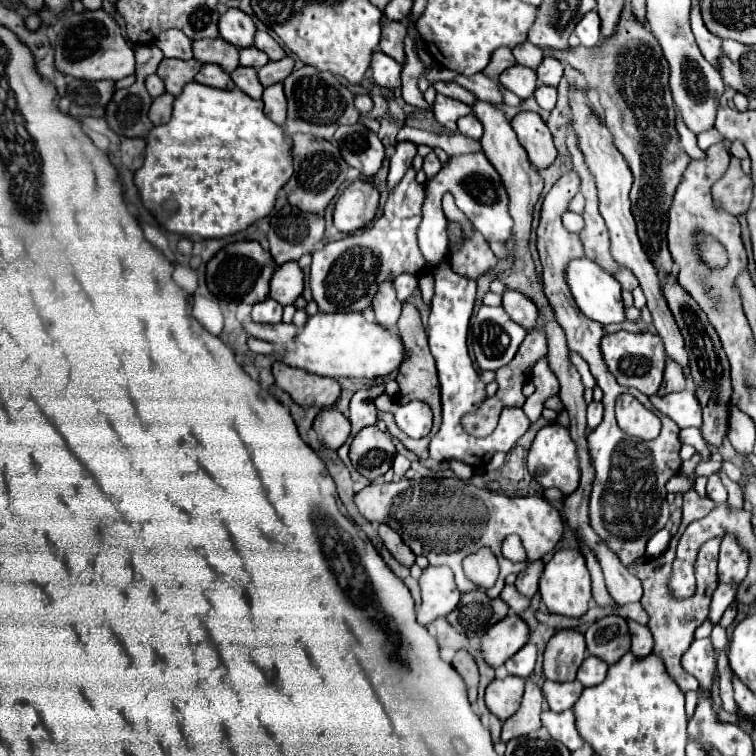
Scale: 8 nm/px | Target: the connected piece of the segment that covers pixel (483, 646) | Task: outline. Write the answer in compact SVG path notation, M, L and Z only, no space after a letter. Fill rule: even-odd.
M510 613L480 637L480 653L492 669L498 669L528 643L528 637L528 625L518 615Z

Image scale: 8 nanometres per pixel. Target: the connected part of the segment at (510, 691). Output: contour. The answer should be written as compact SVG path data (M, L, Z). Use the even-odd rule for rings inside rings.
M508 675L506 679L494 679L486 687L486 705L500 721L506 721L518 711L522 695L524 695L524 679Z

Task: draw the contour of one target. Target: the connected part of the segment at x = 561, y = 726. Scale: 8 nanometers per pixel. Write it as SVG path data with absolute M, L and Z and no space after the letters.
M544 711L542 713L542 725L548 729L552 739L564 743L570 751L576 751L584 745L584 741L580 739L580 735L574 727L574 713L572 711L564 711L564 713Z

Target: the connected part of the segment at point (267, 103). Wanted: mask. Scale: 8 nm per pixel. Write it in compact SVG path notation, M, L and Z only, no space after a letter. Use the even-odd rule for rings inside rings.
M282 83L266 87L262 101L264 101L264 113L276 125L284 125L284 121L286 121L286 97L284 97Z

